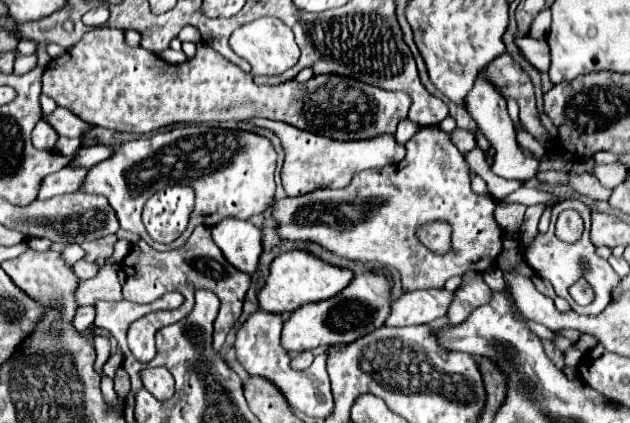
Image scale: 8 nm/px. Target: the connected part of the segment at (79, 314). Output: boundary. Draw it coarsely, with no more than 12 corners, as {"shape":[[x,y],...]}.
{"shape":[[80,307],[72,323],[78,331],[88,331],[94,323],[94,307]]}

